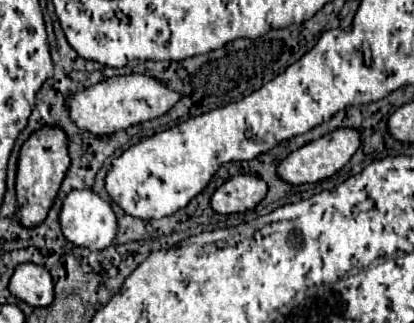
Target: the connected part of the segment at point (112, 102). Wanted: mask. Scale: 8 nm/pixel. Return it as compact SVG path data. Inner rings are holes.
M143 74L119 76L107 82L99 82L99 86L91 86L91 90L83 90L83 94L71 94L67 98L71 120L83 130L95 130L95 134L113 134L117 130L125 130L137 122L153 120L167 110L181 98L181 94L169 90L155 78Z

